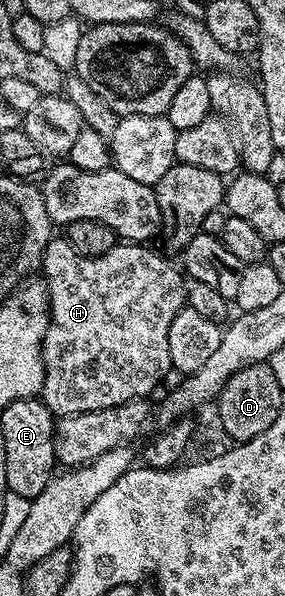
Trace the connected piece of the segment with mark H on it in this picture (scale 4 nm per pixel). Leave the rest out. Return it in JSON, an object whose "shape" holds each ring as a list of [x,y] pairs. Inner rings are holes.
{"shape":[[[64,236],[50,237],[47,248],[45,249],[45,255],[41,257],[43,281],[49,287],[49,327],[43,340],[45,383],[43,384],[39,397],[41,401],[47,404],[47,408],[57,418],[66,418],[72,414],[86,414],[87,412],[102,410],[103,408],[115,408],[128,402],[134,402],[137,398],[148,399],[150,397],[149,393],[155,388],[157,390],[162,385],[164,373],[170,367],[167,332],[171,332],[171,320],[175,320],[175,316],[180,310],[186,309],[186,279],[178,267],[177,271],[164,258],[164,256],[166,257],[164,253],[161,253],[162,255],[156,254],[155,251],[149,249],[153,248],[145,244],[118,244],[111,248],[111,252],[107,252],[103,256],[88,258],[79,252],[75,252],[75,248],[71,248],[71,244]]]}

